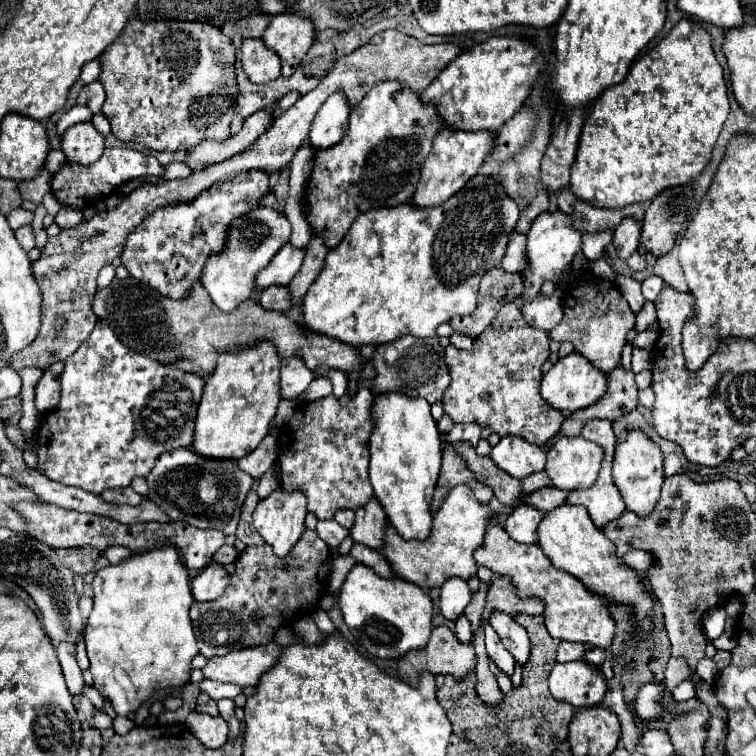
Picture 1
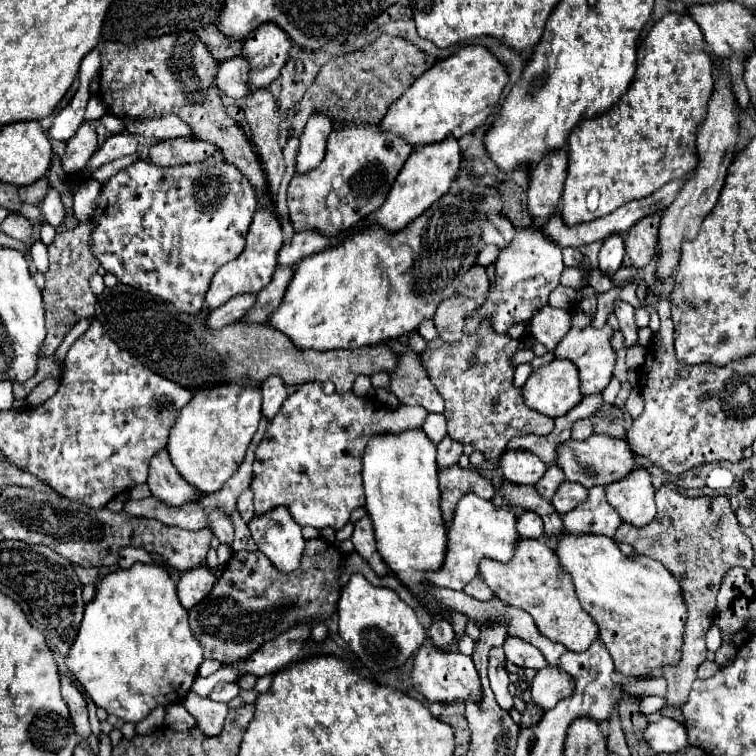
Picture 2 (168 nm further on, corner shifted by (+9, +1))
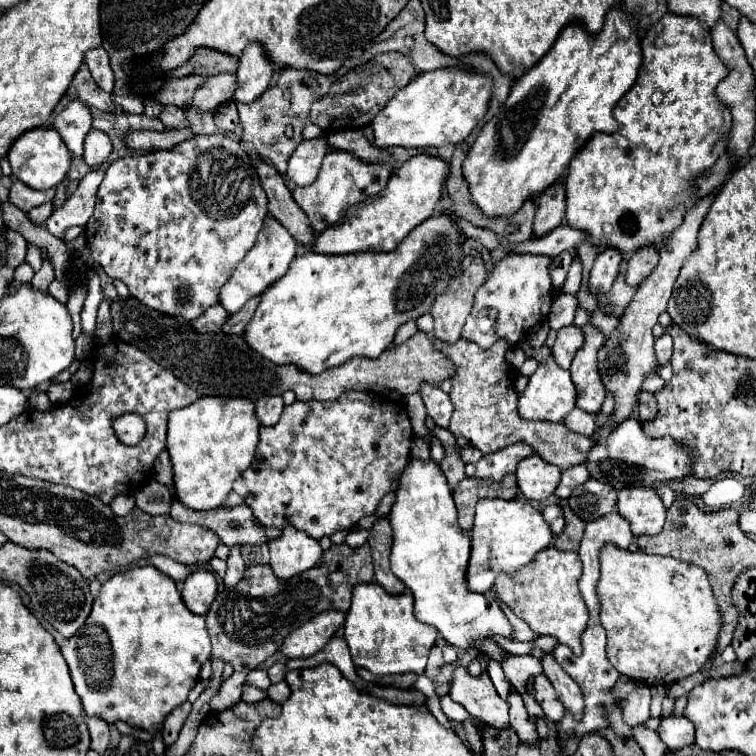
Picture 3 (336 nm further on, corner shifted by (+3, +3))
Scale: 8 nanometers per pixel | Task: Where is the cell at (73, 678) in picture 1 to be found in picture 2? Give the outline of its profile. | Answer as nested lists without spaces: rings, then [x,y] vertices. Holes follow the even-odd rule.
[[[60,674],[60,686],[62,686],[62,698],[70,708],[70,716],[72,716],[72,722],[74,722],[76,730],[84,736],[84,740],[88,740],[90,724],[88,724],[84,696],[76,690],[76,684],[68,678],[68,674]]]

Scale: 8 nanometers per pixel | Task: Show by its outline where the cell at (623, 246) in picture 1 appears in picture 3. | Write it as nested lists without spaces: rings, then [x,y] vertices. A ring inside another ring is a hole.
[[[606,248],[598,254],[598,258],[594,260],[594,266],[590,270],[590,280],[588,280],[590,294],[600,296],[612,288],[614,278],[618,276],[620,262],[622,262],[622,254],[618,254],[614,248]]]

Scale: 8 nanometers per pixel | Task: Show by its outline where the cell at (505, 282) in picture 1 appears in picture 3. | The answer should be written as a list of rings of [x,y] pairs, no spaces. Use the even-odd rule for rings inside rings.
[[[482,258],[472,260],[470,268],[458,274],[446,292],[434,300],[430,314],[434,318],[434,338],[452,344],[460,338],[462,326],[474,304],[474,292],[486,280],[486,268]]]

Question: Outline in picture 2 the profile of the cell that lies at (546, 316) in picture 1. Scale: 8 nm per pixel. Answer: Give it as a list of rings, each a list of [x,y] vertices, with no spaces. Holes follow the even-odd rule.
[[[542,306],[536,310],[534,318],[530,320],[530,334],[536,342],[542,342],[548,352],[556,348],[562,336],[570,328],[570,314],[568,310],[558,310],[552,306]]]

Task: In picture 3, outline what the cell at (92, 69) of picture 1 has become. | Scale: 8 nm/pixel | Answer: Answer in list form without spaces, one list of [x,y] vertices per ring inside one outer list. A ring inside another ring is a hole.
[[[82,100],[70,102],[54,120],[52,128],[62,136],[64,144],[74,156],[82,156],[84,136],[92,128],[92,116]]]

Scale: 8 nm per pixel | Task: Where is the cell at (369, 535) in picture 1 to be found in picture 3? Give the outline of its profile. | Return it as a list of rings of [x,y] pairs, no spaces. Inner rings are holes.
[[[380,518],[372,530],[368,544],[372,548],[372,560],[374,560],[374,576],[376,582],[390,594],[402,594],[406,586],[392,574],[390,570],[390,544],[392,544],[392,528],[388,518]]]

